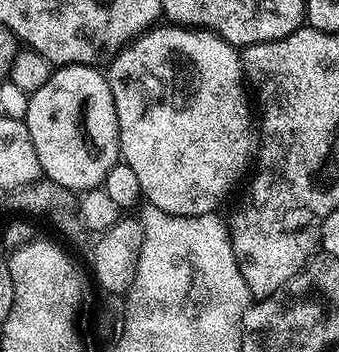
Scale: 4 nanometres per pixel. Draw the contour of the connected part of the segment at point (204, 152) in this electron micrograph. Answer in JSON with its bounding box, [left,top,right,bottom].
[106,25,253,215]

